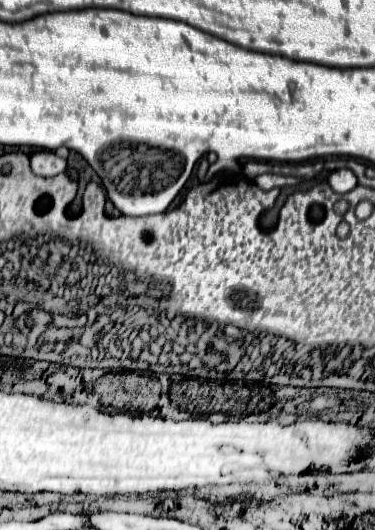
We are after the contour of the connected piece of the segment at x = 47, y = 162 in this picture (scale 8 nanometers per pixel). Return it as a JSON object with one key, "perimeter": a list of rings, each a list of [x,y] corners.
{"perimeter":[[[48,150],[32,154],[30,162],[32,162],[34,174],[38,176],[56,176],[66,170],[66,160],[58,158],[54,152],[48,152]]]}

